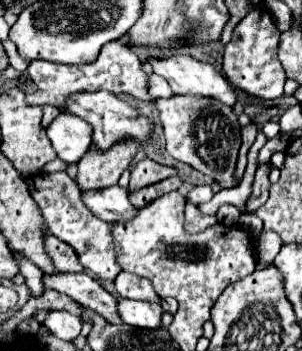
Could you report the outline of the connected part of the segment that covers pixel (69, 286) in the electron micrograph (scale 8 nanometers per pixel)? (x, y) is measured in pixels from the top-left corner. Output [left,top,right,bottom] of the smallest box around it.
[44,273,122,325]

